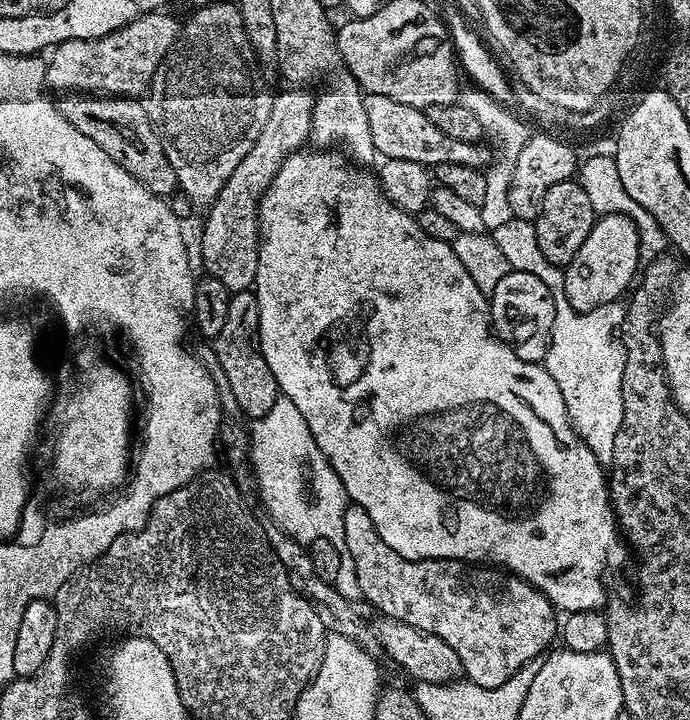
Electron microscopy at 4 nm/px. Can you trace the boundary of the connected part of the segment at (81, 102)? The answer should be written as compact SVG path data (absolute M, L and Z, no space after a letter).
M76 94L71 97L72 112L67 113L68 120L90 142L98 142L126 174L130 174L146 190L155 196L171 197L171 192L177 191L174 166L170 166L168 156L164 153L164 144L158 138L154 126L150 122L147 107L139 99L131 96L110 96L107 94Z

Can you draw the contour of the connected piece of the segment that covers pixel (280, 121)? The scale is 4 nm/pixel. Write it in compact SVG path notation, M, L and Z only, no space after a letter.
M288 86L285 92L278 93L273 100L271 97L262 134L258 134L254 146L250 146L250 154L238 162L234 174L230 174L226 186L222 186L218 198L207 209L205 216L208 217L200 232L203 271L218 278L218 282L222 282L222 286L226 286L231 293L247 292L256 283L260 249L260 200L288 155L309 143L316 96L308 93L308 90L304 86Z

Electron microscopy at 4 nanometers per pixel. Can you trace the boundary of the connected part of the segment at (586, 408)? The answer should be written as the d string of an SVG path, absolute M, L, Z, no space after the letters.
M513 218L507 223L503 223L498 229L490 232L492 240L498 242L498 250L502 250L502 255L506 258L509 269L513 272L525 272L534 274L546 282L550 294L554 298L554 326L552 327L552 337L546 358L542 361L542 366L550 374L552 383L558 386L560 400L566 402L568 417L572 423L571 431L594 450L598 462L605 466L611 465L614 458L614 438L618 434L618 426L622 426L622 366L626 366L626 350L622 346L620 331L624 321L623 303L603 304L589 312L576 312L574 306L566 298L564 289L564 273L561 265L546 262L546 257L542 250L538 250L538 234L536 226L530 220L518 220Z

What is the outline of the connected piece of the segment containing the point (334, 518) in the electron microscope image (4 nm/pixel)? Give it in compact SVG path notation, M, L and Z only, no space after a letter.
M283 394L277 396L274 406L270 406L270 414L255 421L250 428L251 466L256 476L256 488L264 508L268 511L267 519L276 524L290 538L305 546L313 544L318 538L326 538L338 554L344 552L344 598L356 602L361 599L360 587L356 585L354 562L350 558L350 550L346 550L346 534L342 534L342 518L349 506L349 498L338 474L330 466L330 462L318 450L318 442L314 442L314 434L310 434L310 426L306 426L306 418L302 418L298 406L290 402Z

